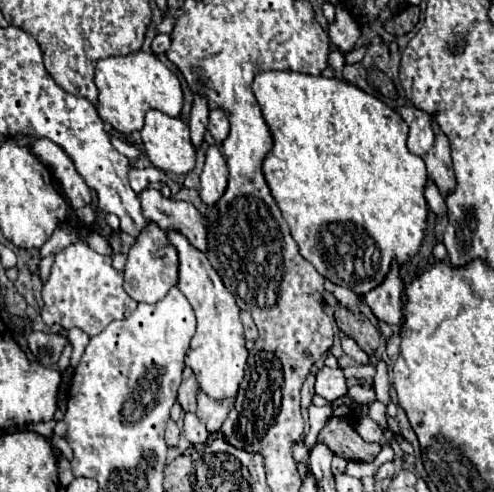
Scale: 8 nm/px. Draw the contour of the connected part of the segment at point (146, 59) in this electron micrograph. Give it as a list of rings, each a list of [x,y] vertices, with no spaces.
[[[137,51],[121,57],[107,57],[95,65],[97,85],[97,113],[115,131],[131,135],[143,127],[143,117],[149,109],[157,109],[165,115],[177,117],[183,107],[183,91],[179,79],[161,63],[153,53]]]

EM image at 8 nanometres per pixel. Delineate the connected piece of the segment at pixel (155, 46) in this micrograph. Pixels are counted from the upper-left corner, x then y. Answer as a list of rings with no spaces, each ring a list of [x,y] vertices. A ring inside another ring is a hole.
[[[159,35],[159,37],[155,37],[153,43],[151,43],[151,51],[153,51],[155,55],[161,55],[161,53],[165,53],[165,51],[169,49],[169,45],[171,45],[171,37],[169,37],[169,35]]]

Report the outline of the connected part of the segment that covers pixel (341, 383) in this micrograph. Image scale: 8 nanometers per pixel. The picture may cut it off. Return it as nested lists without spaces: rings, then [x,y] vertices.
[[[323,367],[315,373],[315,393],[325,397],[327,401],[333,401],[341,395],[347,393],[347,381],[343,377],[343,371],[331,369],[331,367]]]

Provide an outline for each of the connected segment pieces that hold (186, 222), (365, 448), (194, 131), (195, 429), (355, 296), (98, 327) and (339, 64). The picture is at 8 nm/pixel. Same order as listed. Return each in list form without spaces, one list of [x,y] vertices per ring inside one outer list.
[[[143,189],[139,193],[139,201],[147,221],[155,221],[165,231],[177,231],[185,235],[189,243],[201,251],[207,249],[207,231],[193,203],[163,197],[159,189]]]
[[[353,411],[353,425],[345,417],[331,417],[327,425],[321,429],[317,441],[325,443],[339,457],[369,463],[377,457],[379,443],[365,443],[357,433],[355,423],[357,423],[355,411]]]
[[[195,95],[193,101],[193,109],[191,109],[191,119],[189,119],[189,129],[191,129],[191,141],[195,145],[195,149],[201,147],[205,131],[207,131],[207,123],[209,123],[209,109],[207,109],[207,99]]]
[[[185,413],[183,433],[185,433],[185,437],[187,437],[191,443],[205,443],[207,437],[209,437],[207,427],[197,419],[195,413]]]
[[[325,279],[325,290],[331,291],[335,297],[337,297],[337,301],[343,305],[343,307],[351,307],[351,305],[357,305],[359,303],[359,299],[361,299],[361,295],[359,293],[353,293],[351,289],[341,289],[341,287],[337,287],[337,285],[333,285],[329,279]]]
[[[85,237],[55,255],[51,275],[43,283],[41,319],[47,325],[59,323],[65,329],[79,327],[87,335],[99,335],[111,321],[129,317],[135,307],[137,303],[125,293],[123,275],[113,269],[111,257],[95,253],[85,243]]]
[[[331,51],[327,63],[329,63],[329,67],[333,69],[335,77],[337,79],[342,79],[343,65],[345,65],[345,57],[343,57],[343,53],[341,53],[341,51]]]

